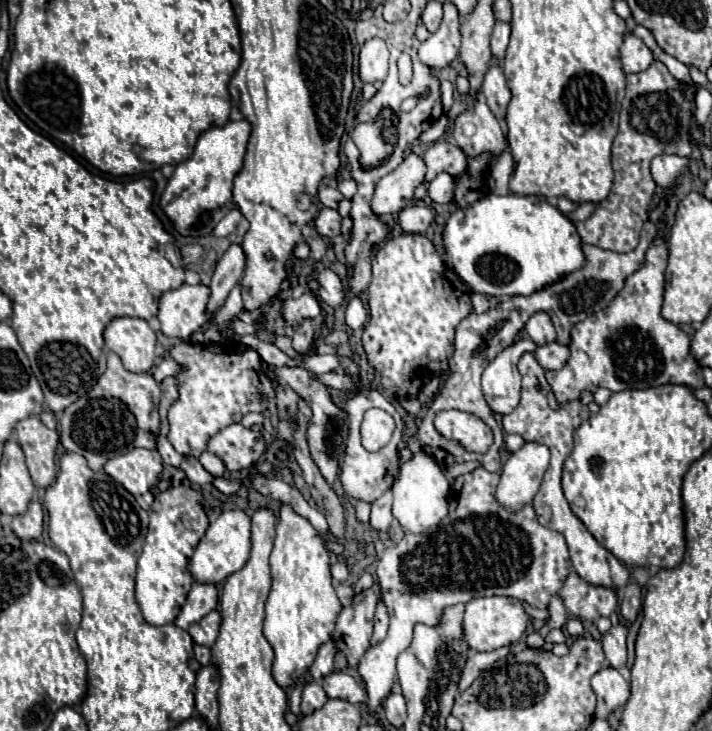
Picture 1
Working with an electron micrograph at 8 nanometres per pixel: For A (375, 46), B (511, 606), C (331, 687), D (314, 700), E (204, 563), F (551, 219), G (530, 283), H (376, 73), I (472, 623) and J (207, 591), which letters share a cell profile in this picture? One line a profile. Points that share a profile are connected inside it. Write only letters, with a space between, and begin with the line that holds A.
A H
B I
C
D
E
F G
J

